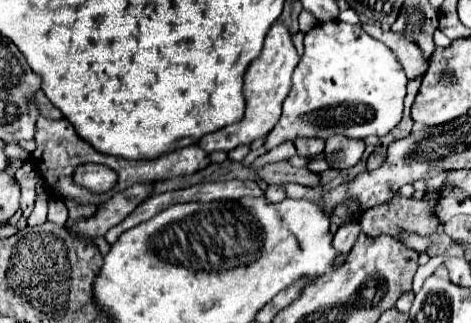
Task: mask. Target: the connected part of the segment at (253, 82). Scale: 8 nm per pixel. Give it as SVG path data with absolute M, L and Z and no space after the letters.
M275 21L265 37L265 45L263 45L261 55L249 65L249 69L245 73L245 99L247 99L245 117L239 123L227 125L215 133L201 137L199 145L207 153L231 151L241 143L253 143L255 139L269 133L269 129L273 129L273 125L277 125L277 117L281 117L281 105L283 105L285 97L289 95L291 75L293 75L297 61L299 61L299 55L295 51L293 41L291 41L289 27L283 25L281 21Z

